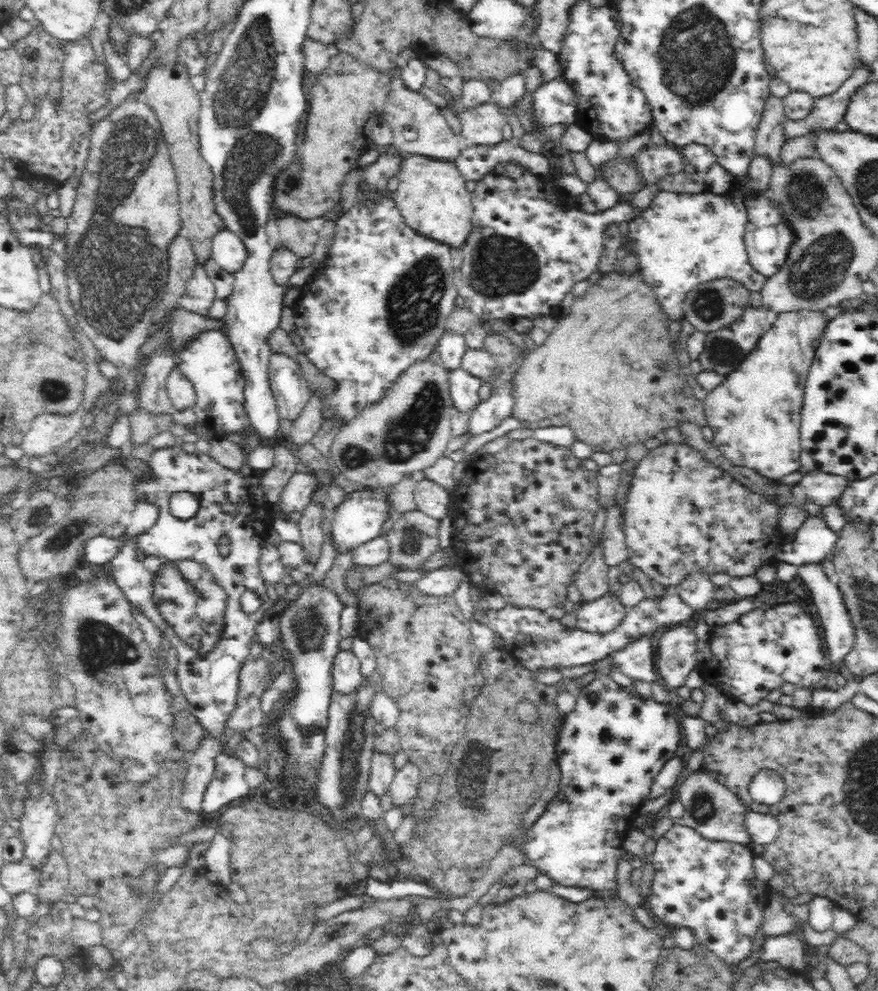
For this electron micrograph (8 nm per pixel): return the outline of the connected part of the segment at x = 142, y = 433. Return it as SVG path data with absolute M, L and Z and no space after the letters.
M136 409L130 414L132 422L132 441L130 444L139 445L149 442L154 436L160 437L162 432L168 432L173 423L173 413L162 415L149 414L141 409Z

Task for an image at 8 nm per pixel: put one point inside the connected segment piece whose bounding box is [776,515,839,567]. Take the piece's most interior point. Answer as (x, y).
(812, 542)

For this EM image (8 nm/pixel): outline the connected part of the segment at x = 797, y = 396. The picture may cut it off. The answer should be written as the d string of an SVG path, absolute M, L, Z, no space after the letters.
M804 308L780 312L772 317L772 328L758 340L756 347L745 356L738 368L727 375L718 388L707 394L703 407L708 426L713 430L713 444L732 464L753 468L776 483L801 467L799 424L805 375L814 356L812 342L821 338L826 322L828 318L823 310Z

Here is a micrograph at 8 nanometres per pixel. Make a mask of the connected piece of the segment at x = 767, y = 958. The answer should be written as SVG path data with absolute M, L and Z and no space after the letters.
M799 931L765 937L758 950L762 962L778 962L780 967L800 974L806 963L806 941Z

